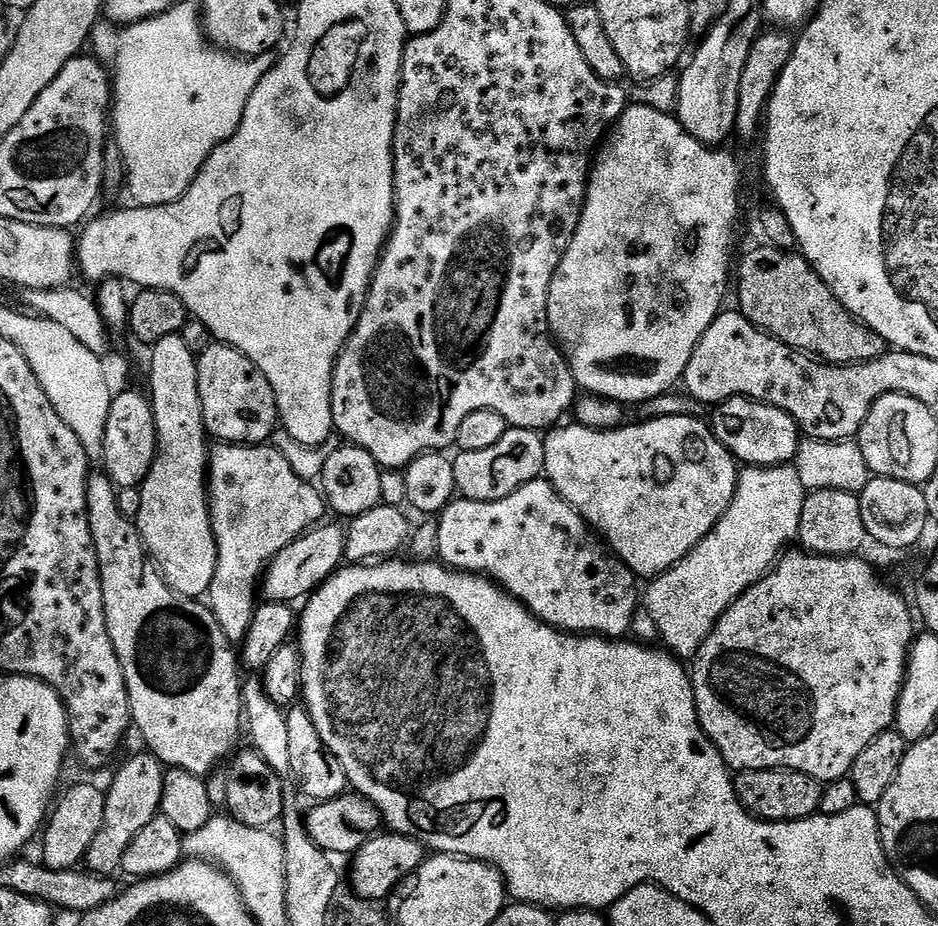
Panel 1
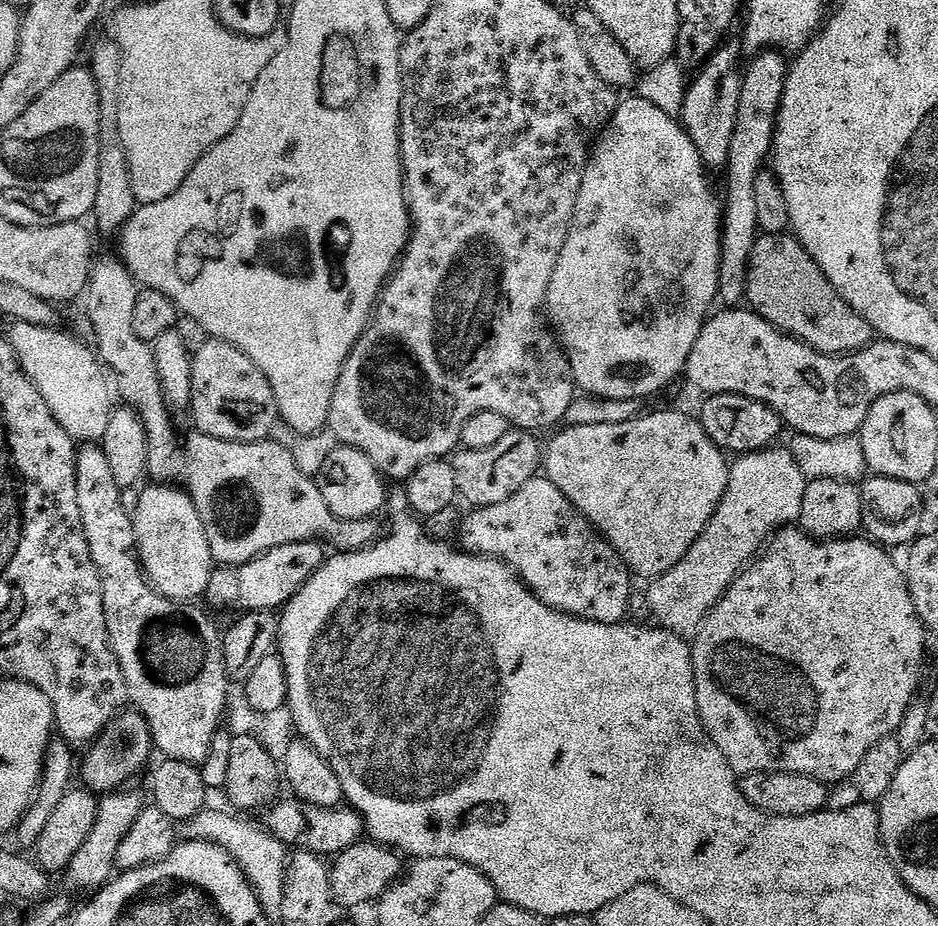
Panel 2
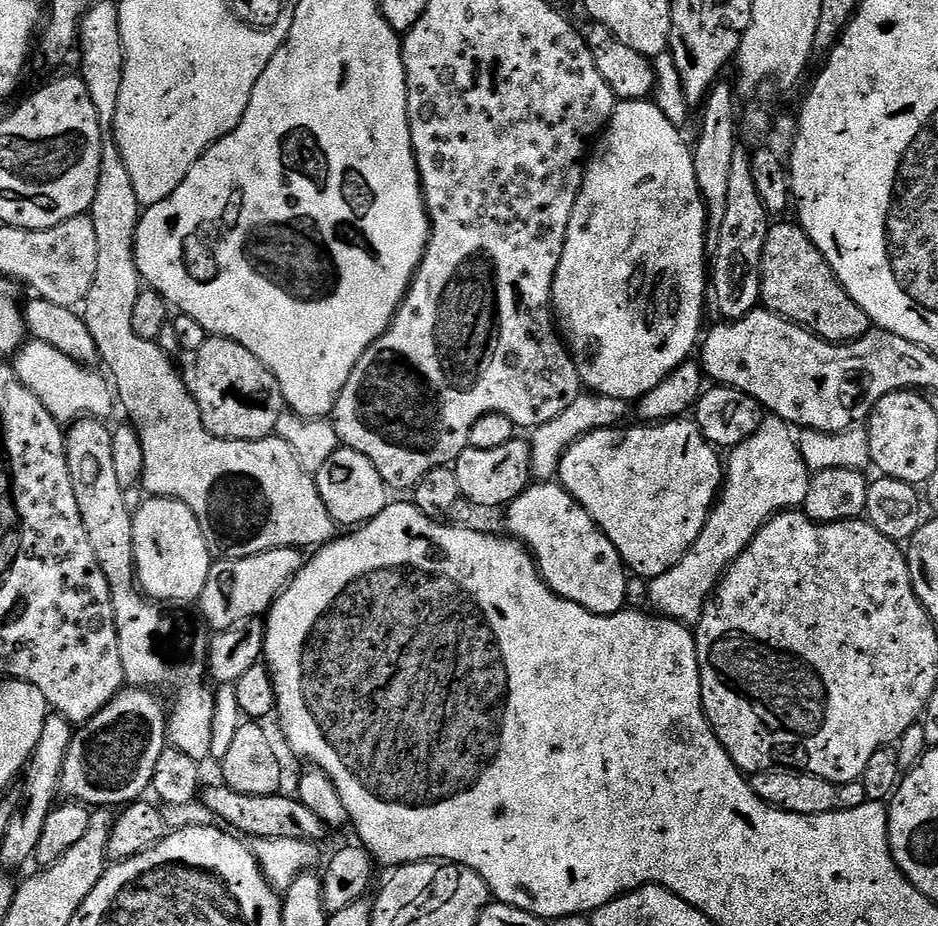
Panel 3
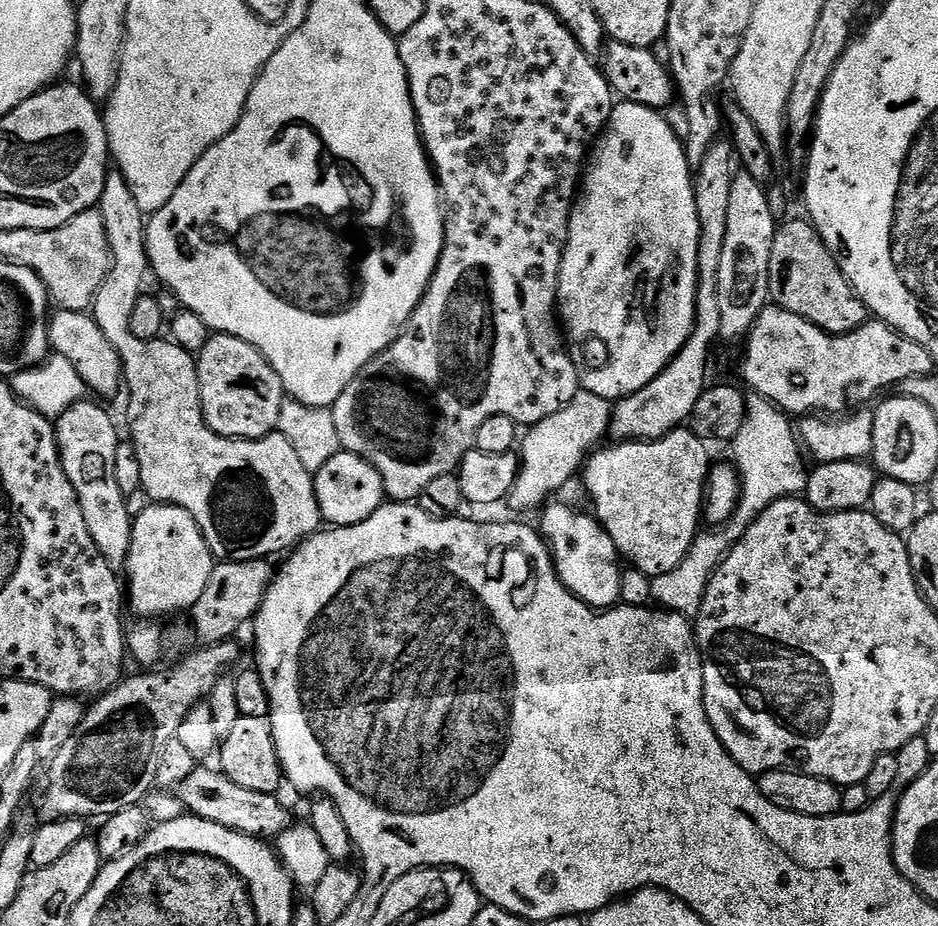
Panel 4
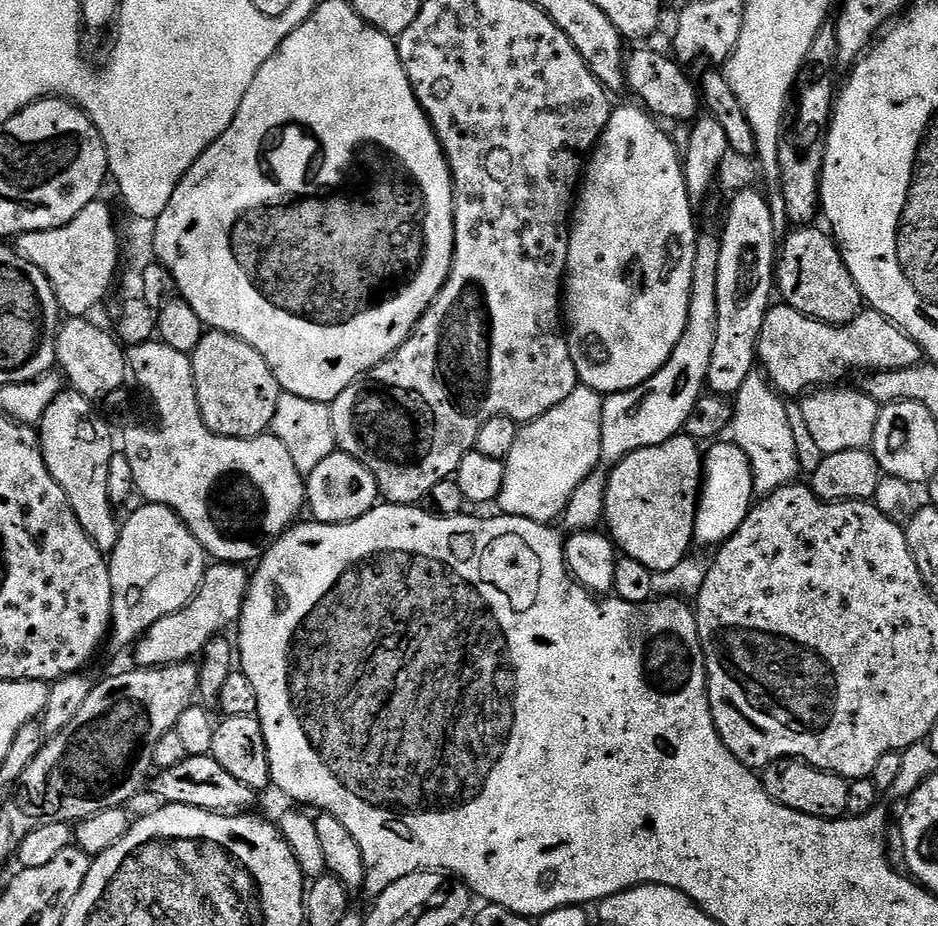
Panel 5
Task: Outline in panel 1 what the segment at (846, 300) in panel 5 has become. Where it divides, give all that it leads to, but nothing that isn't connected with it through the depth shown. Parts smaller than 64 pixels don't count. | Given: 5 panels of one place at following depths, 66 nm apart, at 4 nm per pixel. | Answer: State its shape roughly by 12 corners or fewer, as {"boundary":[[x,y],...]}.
{"boundary":[[756,248],[734,296],[754,327],[825,364],[886,351],[799,251]]}

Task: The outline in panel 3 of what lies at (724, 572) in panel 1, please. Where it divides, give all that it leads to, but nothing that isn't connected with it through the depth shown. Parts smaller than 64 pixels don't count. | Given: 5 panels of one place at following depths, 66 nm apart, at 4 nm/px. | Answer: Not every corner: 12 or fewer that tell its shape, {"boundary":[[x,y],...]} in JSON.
{"boundary":[[765,415],[727,453],[694,546],[648,604],[695,626],[725,570],[813,473],[793,425]]}

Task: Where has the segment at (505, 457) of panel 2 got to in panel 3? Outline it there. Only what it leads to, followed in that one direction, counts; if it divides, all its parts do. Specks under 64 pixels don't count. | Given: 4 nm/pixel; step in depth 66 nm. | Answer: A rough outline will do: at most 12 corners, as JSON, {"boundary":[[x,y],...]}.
{"boundary":[[514,438],[468,448],[458,490],[480,508],[512,503],[530,487],[532,445]]}

